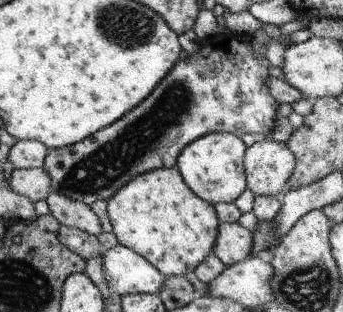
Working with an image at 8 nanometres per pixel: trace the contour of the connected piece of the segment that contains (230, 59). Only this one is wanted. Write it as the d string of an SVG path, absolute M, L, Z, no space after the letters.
M266 24L255 35L239 35L226 31L200 39L199 51L185 59L178 59L173 69L157 83L155 89L118 121L74 145L48 151L43 169L49 175L51 191L89 207L96 200L109 200L133 177L145 171L174 167L181 149L197 137L203 137L205 133L227 132L237 137L241 137L243 133L253 133L260 139L269 138L277 107L281 103L277 103L269 95L265 85L267 77L271 77L267 72L271 65L269 60L265 59L265 47L273 39L284 47L292 43L289 42L288 35L279 33L279 29L281 26Z

